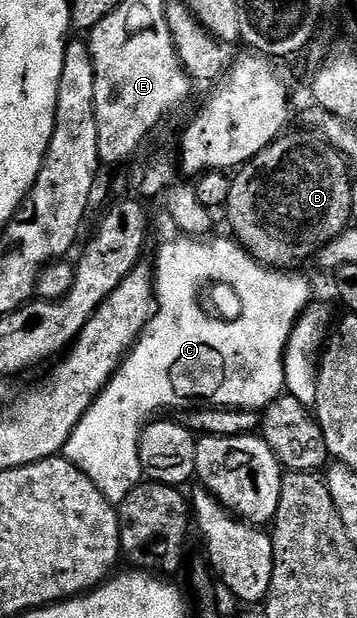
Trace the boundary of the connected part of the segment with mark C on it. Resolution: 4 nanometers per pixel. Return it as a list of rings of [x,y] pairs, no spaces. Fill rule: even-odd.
[[[178,236],[175,242],[163,244],[156,265],[154,315],[105,390],[90,405],[88,412],[84,412],[66,445],[65,458],[83,470],[92,484],[100,488],[102,495],[115,504],[121,504],[128,492],[143,481],[142,461],[138,458],[140,428],[157,415],[154,414],[157,410],[169,408],[170,394],[199,394],[204,400],[202,402],[211,407],[262,412],[286,389],[286,345],[298,318],[311,305],[310,286],[302,278],[293,278],[293,273],[263,266],[237,241],[216,237],[199,240],[197,237]],[[202,278],[236,279],[245,284],[247,303],[240,322],[234,326],[218,326],[218,322],[202,318],[198,306],[194,306],[194,286],[198,286]]]

